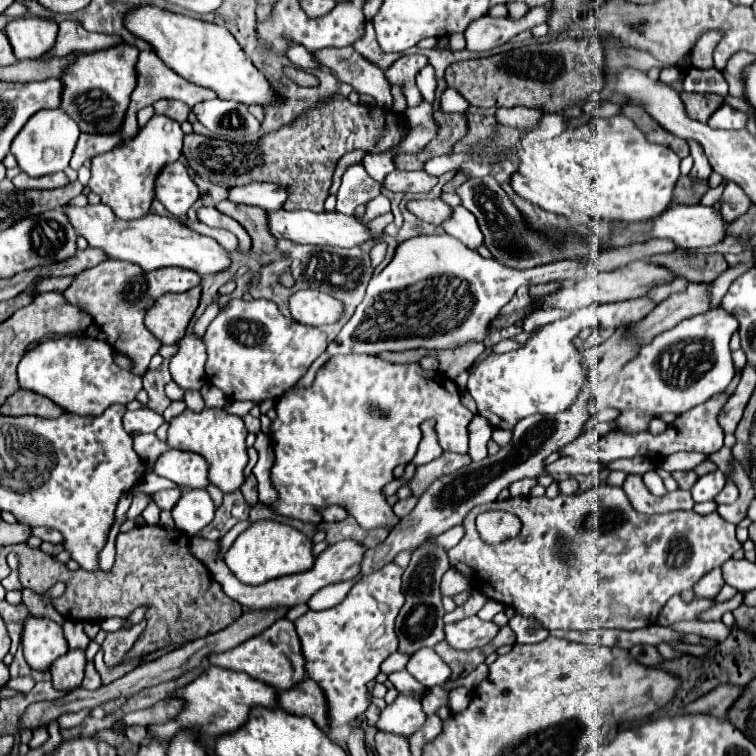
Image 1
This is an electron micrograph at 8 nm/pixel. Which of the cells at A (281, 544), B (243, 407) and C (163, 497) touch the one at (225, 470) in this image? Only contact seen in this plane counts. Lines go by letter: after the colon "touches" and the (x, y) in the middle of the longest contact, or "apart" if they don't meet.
A: apart
B: touches (231, 413)
C: apart

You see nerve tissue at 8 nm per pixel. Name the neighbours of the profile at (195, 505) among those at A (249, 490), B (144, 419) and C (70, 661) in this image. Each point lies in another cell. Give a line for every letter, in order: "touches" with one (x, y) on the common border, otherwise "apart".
A: apart
B: apart
C: apart

